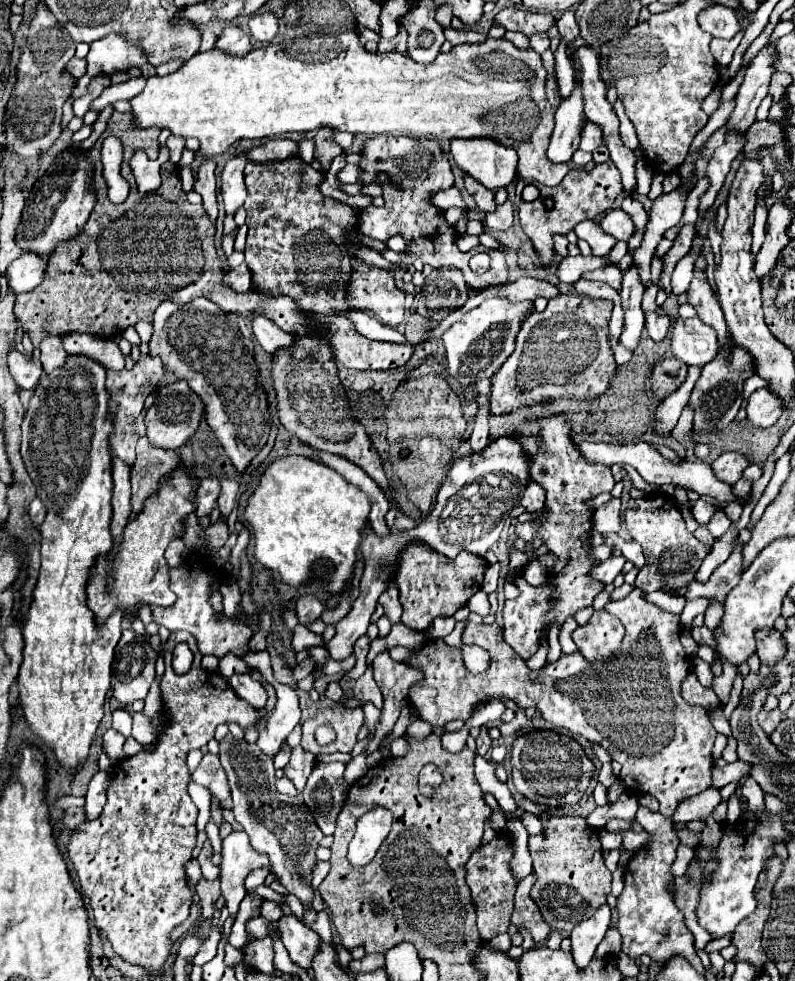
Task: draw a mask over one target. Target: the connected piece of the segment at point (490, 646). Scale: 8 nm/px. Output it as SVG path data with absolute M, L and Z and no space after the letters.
M634 588L626 598L618 602L608 602L606 612L616 616L626 628L622 646L614 652L612 658L590 664L580 652L574 652L560 656L558 662L540 670L528 670L526 662L504 642L502 628L498 624L466 622L468 626L464 630L462 642L476 644L490 652L488 670L482 674L472 674L464 666L460 648L450 648L442 640L428 642L414 650L414 658L410 660L412 666L424 670L424 680L410 688L410 702L414 704L418 716L434 726L444 726L450 720L468 720L478 702L482 704L500 696L508 696L522 708L534 706L540 710L542 718L554 726L566 728L572 734L582 734L590 742L598 742L616 762L620 762L620 780L626 784L626 788L636 794L652 794L660 802L660 812L664 816L672 816L684 798L696 796L712 786L712 746L718 732L710 722L708 710L692 706L680 696L680 684L690 672L690 660L678 640L680 618L646 602L646 594L640 588Z

